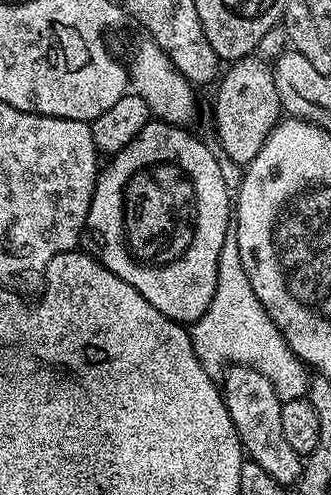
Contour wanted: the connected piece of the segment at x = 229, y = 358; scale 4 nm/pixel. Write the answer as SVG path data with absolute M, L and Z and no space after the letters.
M228 238L221 250L213 302L200 320L190 325L189 331L193 350L207 372L219 374L232 364L244 364L265 374L265 378L269 378L269 382L273 382L273 386L279 391L280 400L286 402L306 397L309 369L297 358L297 354L293 354L293 350L285 342L283 331L275 325L257 294L253 294L253 286L241 262L235 238Z

